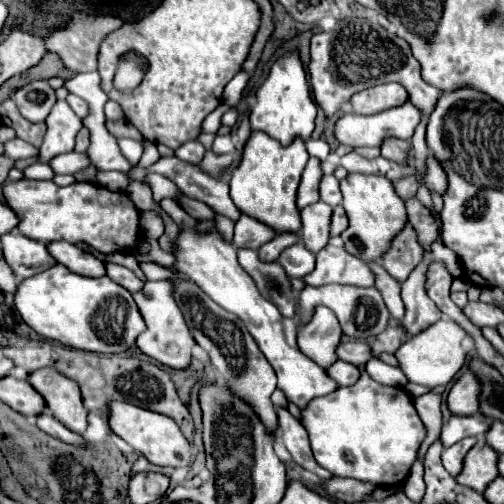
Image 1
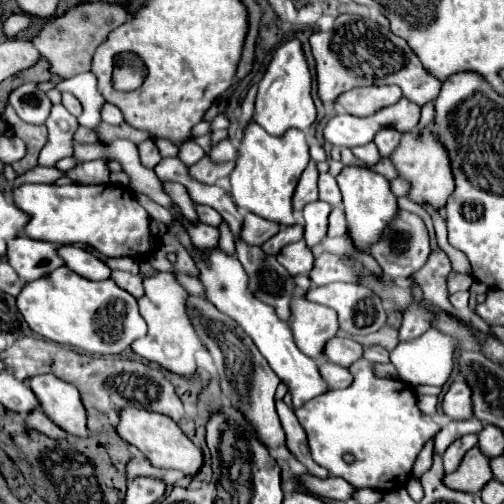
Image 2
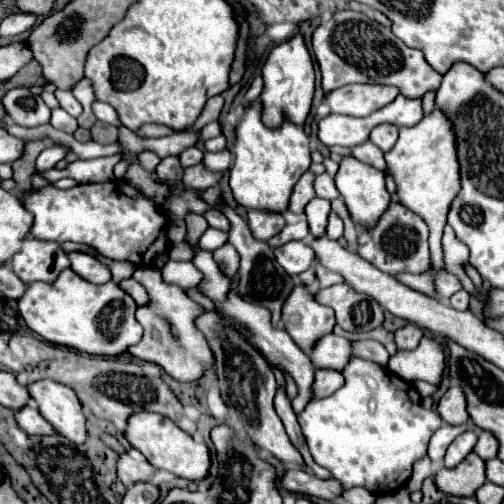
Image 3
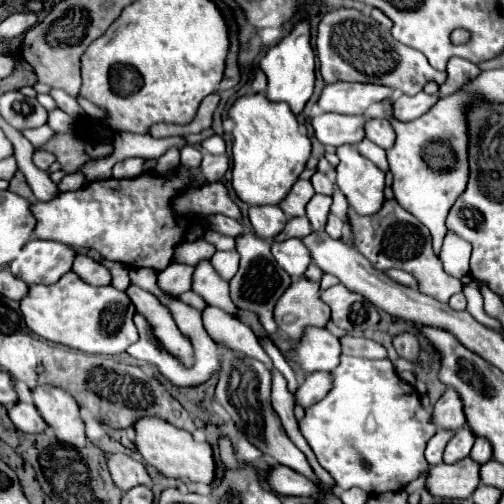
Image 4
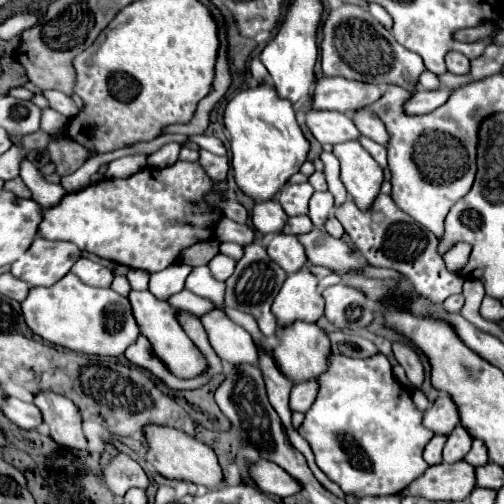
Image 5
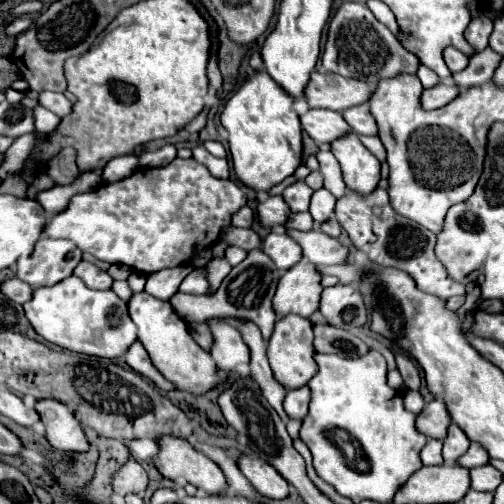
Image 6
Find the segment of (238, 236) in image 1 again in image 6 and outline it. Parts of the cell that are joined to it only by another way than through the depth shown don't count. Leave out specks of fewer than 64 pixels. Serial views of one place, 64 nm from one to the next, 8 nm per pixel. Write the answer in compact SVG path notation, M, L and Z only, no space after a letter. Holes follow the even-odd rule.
M268 196L264 202L258 204L256 214L258 214L260 226L272 228L272 226L282 226L288 220L290 208L280 196Z

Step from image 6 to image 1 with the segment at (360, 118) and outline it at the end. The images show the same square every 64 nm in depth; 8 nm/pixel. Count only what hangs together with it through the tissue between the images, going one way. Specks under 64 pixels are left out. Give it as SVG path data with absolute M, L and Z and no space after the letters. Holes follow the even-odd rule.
M388 138L388 140L384 140L384 144L382 144L382 158L394 160L396 164L406 166L406 164L404 164L404 160L408 160L410 150L412 150L410 142L396 140L396 138Z

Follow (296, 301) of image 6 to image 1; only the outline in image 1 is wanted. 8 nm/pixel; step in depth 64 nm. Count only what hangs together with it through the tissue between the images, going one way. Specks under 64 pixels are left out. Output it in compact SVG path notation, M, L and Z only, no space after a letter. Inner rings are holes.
M318 306L312 320L304 326L298 326L298 348L312 358L320 368L336 362L336 348L342 340L340 324L332 310Z

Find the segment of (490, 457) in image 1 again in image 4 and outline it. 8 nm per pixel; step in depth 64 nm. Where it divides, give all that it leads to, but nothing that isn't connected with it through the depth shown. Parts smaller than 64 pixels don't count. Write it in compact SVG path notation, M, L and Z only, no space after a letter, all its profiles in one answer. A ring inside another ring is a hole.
M464 458L456 464L432 466L426 484L434 496L468 498L480 484L480 464Z

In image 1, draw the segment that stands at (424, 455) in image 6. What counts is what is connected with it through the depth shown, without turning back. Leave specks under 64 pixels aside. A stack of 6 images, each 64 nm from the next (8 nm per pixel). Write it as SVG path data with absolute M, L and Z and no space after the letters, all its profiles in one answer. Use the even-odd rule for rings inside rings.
M476 412L474 416L452 416L442 426L440 440L442 440L444 448L448 448L468 436L480 438L480 436L484 436L484 432L488 432L490 424L492 424L492 420L488 420L488 416L484 416L482 412Z

